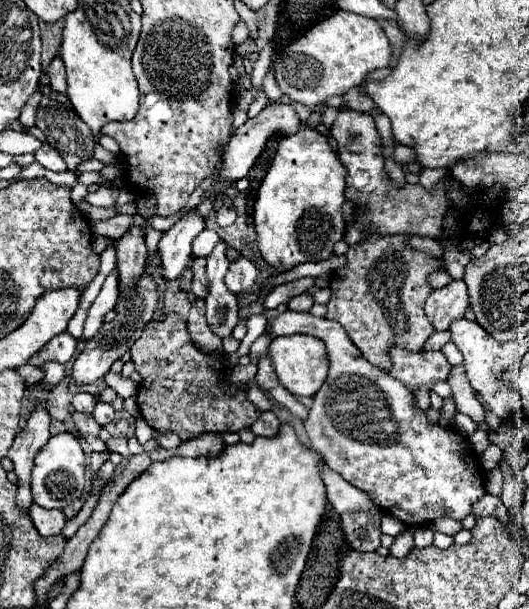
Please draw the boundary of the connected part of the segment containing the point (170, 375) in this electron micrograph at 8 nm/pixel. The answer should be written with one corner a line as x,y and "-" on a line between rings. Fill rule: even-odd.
179,314
151,320
131,346
131,360
135,370
143,376
137,394
141,416
159,432
175,432
181,440
193,440
203,432
223,434
251,428
261,416
261,410
247,400
245,388
233,396
219,390
219,380
223,380
227,372
223,358
217,354
203,354
193,344

